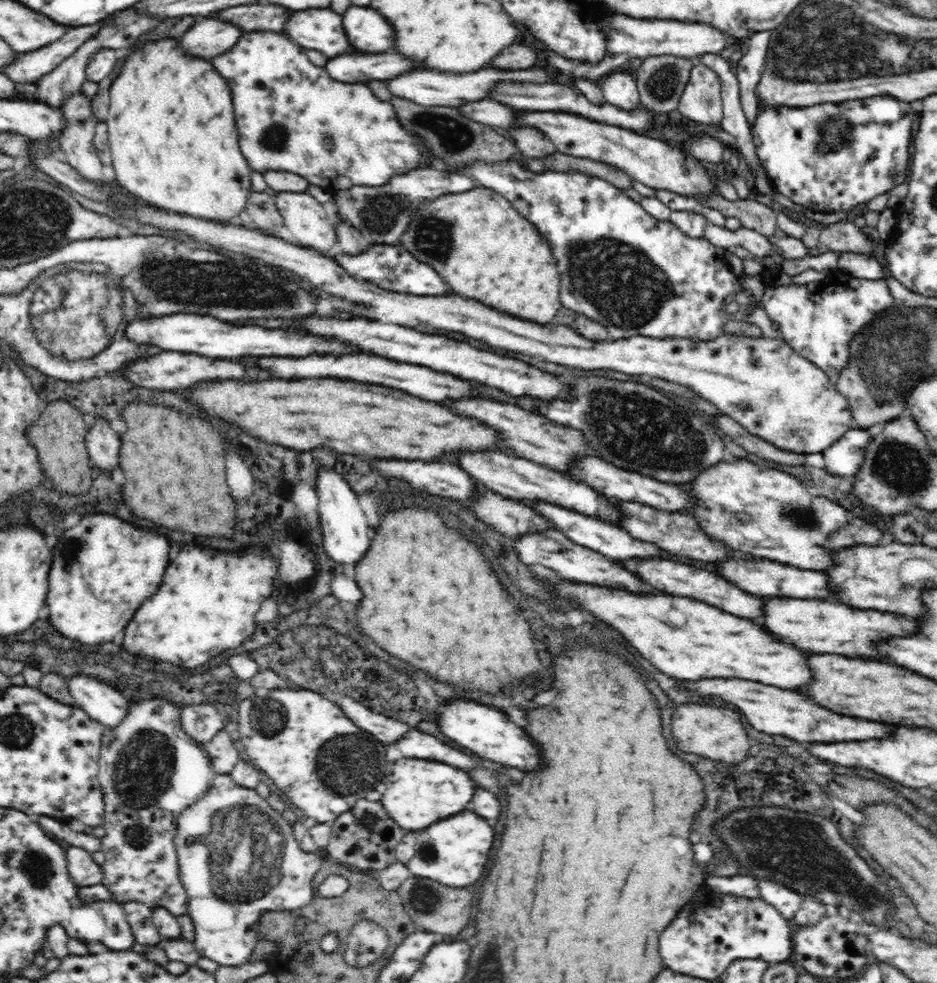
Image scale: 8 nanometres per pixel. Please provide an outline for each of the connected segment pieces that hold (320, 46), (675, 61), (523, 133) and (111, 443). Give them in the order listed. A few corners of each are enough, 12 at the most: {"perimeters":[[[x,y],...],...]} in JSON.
{"perimeters":[[[291,11],[285,35],[328,58],[356,52],[342,15]],[[643,59],[633,74],[640,106],[676,110],[694,60]],[[537,128],[504,133],[524,159],[543,159],[556,146]],[[96,418],[85,437],[91,465],[116,470],[120,440]]]}

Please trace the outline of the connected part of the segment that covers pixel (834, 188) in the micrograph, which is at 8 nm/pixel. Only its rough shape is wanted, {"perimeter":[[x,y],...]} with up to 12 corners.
{"perimeter":[[892,96],[759,106],[776,190],[848,212],[906,181],[918,114]]}

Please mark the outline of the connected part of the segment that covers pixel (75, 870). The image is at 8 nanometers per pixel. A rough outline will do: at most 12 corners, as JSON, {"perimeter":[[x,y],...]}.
{"perimeter":[[70,845],[68,873],[79,887],[102,882],[91,852]]}

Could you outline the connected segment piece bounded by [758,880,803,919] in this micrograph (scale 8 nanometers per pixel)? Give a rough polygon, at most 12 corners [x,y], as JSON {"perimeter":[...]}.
{"perimeter":[[760,880],[759,899],[793,919],[801,894],[776,882]]}

